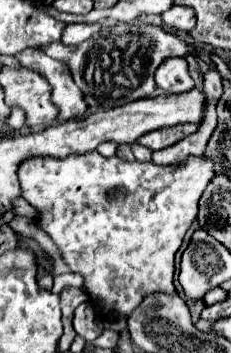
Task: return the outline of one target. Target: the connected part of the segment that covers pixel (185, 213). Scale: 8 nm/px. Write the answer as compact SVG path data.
M89 152L89 154L75 154L75 156L67 156L67 158L51 158L51 156L39 156L39 158L29 158L19 166L19 180L21 180L21 190L23 190L23 198L33 204L39 210L39 226L55 240L55 244L59 246L63 260L53 260L55 262L55 274L61 272L79 272L85 278L85 292L89 294L91 302L95 304L97 314L111 314L111 312L121 312L121 314L131 314L133 308L143 300L143 296L153 294L153 292L167 292L167 294L175 294L175 286L173 286L173 274L175 274L175 252L181 248L185 232L189 230L189 226L193 224L195 216L197 216L197 202L205 190L205 186L209 184L209 180L215 176L213 172L215 162L209 156L189 156L183 164L175 164L175 166L157 166L153 162L123 162L117 156L113 158L103 158L99 152Z

